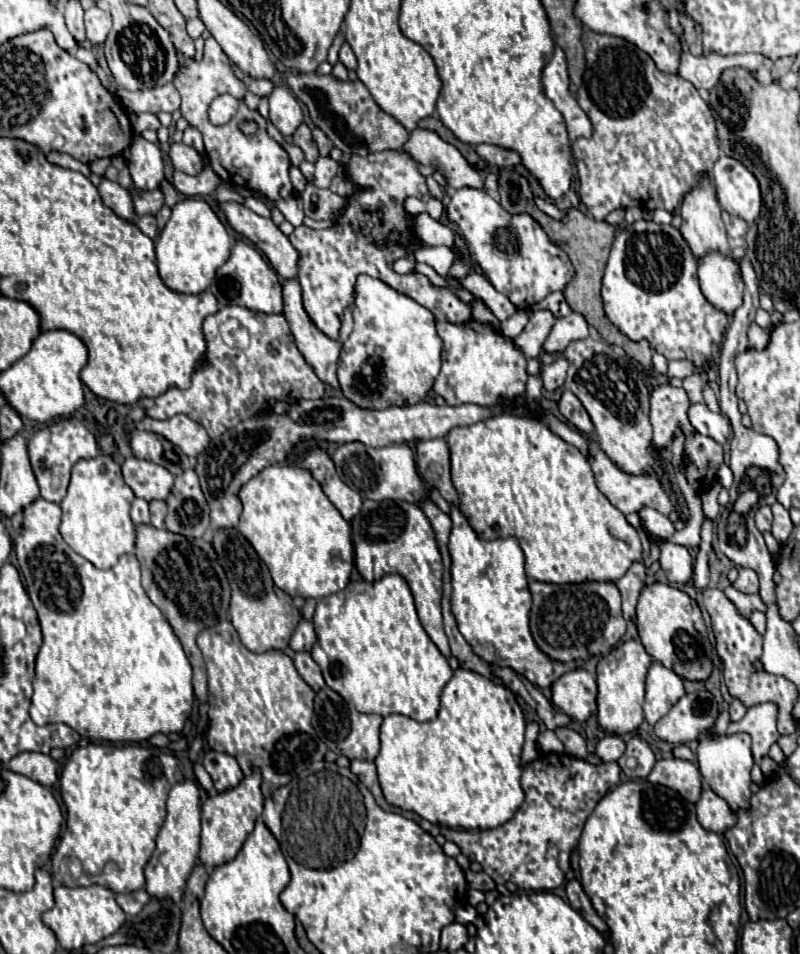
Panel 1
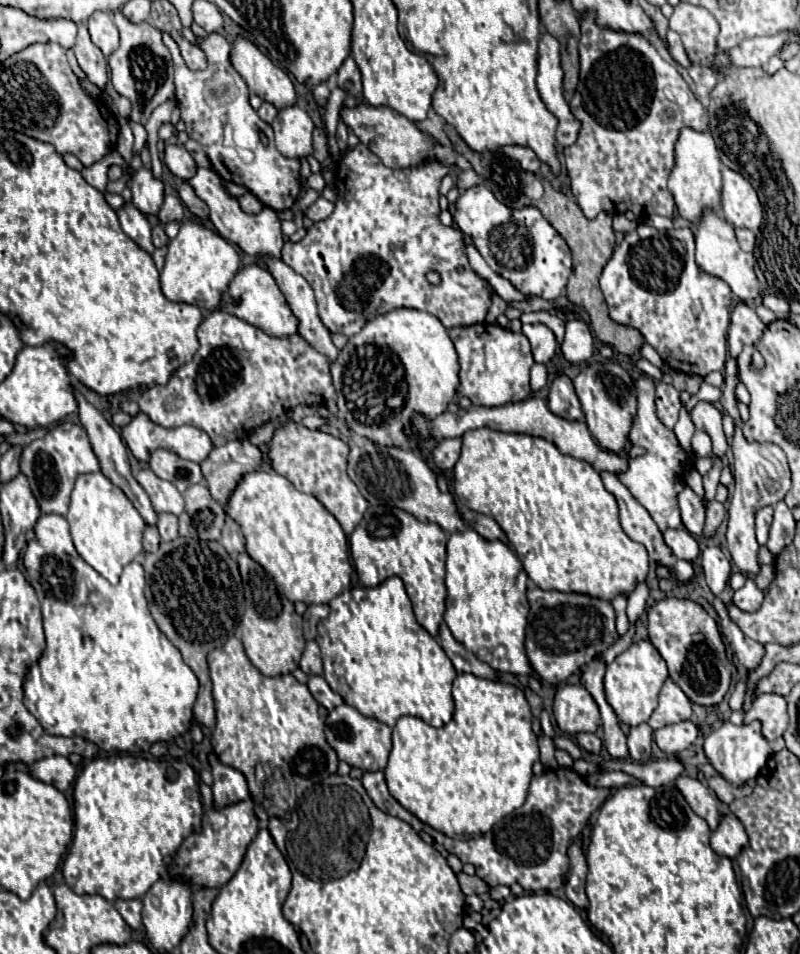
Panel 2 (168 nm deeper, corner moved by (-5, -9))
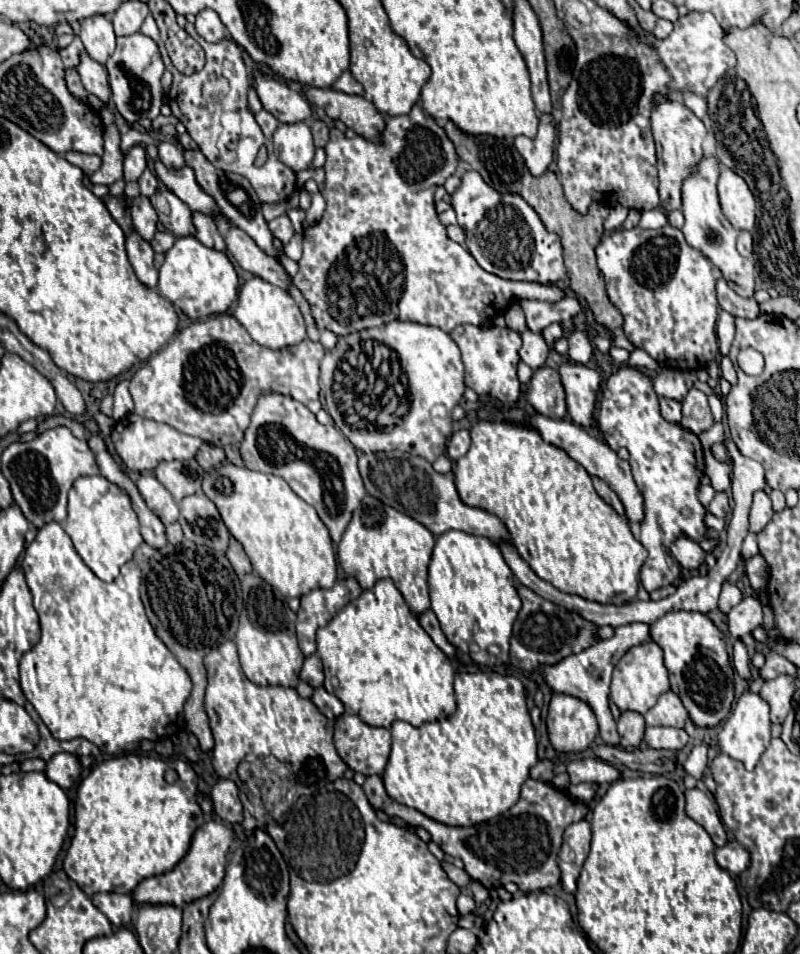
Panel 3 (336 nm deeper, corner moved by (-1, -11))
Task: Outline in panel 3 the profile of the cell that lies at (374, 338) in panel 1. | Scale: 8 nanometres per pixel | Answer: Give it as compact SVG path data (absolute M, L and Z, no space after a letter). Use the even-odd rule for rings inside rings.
M401 319L389 321L377 329L367 329L359 335L361 339L357 345L351 345L351 339L341 339L321 361L321 385L329 415L343 435L363 453L399 449L433 463L445 453L445 445L451 435L451 411L461 401L465 391L459 347L449 333L439 327ZM371 411L377 411L375 423L371 423Z

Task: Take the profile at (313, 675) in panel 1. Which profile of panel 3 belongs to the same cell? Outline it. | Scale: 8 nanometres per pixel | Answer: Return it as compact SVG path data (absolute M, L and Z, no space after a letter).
M317 687L317 689L313 691L311 701L315 703L315 707L317 707L327 719L335 719L335 717L339 717L339 715L345 711L343 703L341 703L335 695L327 693L323 687Z

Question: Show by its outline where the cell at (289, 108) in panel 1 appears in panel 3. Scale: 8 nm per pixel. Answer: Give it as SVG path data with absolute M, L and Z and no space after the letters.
M281 123L273 133L273 145L279 161L289 165L293 171L307 169L315 155L311 129L299 123Z

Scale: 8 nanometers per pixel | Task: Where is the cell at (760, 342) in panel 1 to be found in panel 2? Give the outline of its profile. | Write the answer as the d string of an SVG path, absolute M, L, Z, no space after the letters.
M735 303L731 309L731 325L727 333L727 345L731 357L737 357L745 345L753 345L761 337L763 329L765 325L751 305Z

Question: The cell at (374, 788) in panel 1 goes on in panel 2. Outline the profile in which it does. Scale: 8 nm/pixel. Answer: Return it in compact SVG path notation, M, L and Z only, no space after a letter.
M547 769L543 775L535 775L531 779L527 801L517 811L513 811L511 815L507 815L505 819L495 823L495 827L489 833L469 839L469 847L467 847L467 843L461 843L461 841L457 843L457 841L449 839L447 835L435 831L433 827L429 827L425 823L421 825L421 821L411 811L401 807L389 795L383 771L375 771L375 773L367 771L361 781L363 781L367 795L373 799L373 803L381 811L407 821L415 831L421 831L421 829L427 831L433 839L443 843L447 847L447 851L455 853L461 861L469 859L469 863L475 865L477 875L489 887L519 883L525 891L531 891L531 893L557 891L563 885L565 875L567 875L567 861L569 861L567 841L571 845L573 837L577 837L583 831L583 827L587 825L593 811L597 807L601 807L601 803L609 795L609 789L591 787L583 777L577 777L577 773L573 769Z

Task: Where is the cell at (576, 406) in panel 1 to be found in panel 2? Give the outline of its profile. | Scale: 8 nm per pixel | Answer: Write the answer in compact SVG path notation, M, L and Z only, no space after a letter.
M557 375L553 379L553 383L549 385L547 403L555 415L561 415L561 417L573 419L573 421L583 419L583 409L575 395L573 381L567 375Z

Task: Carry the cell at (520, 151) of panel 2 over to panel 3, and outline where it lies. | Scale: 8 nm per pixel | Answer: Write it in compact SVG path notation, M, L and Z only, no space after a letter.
M541 115L539 133L535 139L527 139L527 137L515 139L515 149L525 159L525 165L531 175L543 175L547 171L549 163L553 161L555 137L557 137L557 131L555 131L553 117Z

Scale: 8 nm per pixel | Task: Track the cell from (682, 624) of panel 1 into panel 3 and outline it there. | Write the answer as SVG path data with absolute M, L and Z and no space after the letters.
M671 611L651 623L651 639L665 653L671 687L681 697L691 721L699 727L719 725L729 715L733 703L733 669L723 633L705 613Z

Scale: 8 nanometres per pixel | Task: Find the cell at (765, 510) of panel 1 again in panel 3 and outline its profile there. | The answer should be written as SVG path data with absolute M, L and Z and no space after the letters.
M757 491L753 495L753 505L751 505L751 515L749 515L749 531L751 533L761 533L765 525L771 521L773 509L771 501L763 491Z

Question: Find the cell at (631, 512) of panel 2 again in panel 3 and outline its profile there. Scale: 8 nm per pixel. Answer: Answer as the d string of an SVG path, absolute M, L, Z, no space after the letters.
M593 477L593 485L595 485L595 491L599 493L599 497L609 503L621 517L625 517L625 507L623 507L623 501L617 497L617 493L613 493L613 489L609 489L609 485L605 485L605 481Z

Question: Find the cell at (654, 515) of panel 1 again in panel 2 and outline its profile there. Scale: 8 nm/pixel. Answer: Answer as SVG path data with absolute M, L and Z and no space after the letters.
M667 529L663 533L663 539L667 547L673 551L673 555L677 555L677 559L695 561L697 555L701 553L695 537L687 529Z

